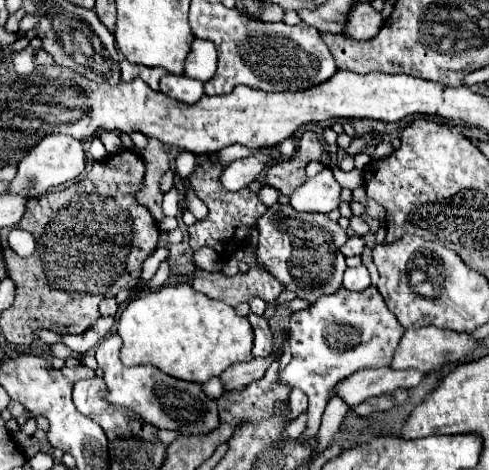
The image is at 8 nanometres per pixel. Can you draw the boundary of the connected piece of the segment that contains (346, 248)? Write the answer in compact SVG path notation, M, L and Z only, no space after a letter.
M353 235L353 237L349 237L347 243L341 247L341 253L343 253L345 257L351 257L351 255L361 255L363 249L365 249L365 241L363 241L363 237Z

